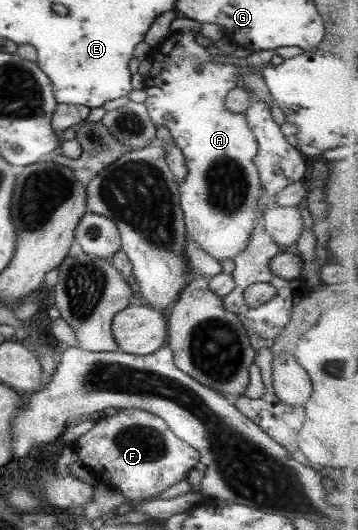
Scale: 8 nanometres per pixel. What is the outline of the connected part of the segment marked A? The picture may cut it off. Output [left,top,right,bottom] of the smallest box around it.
[143,31,260,260]

